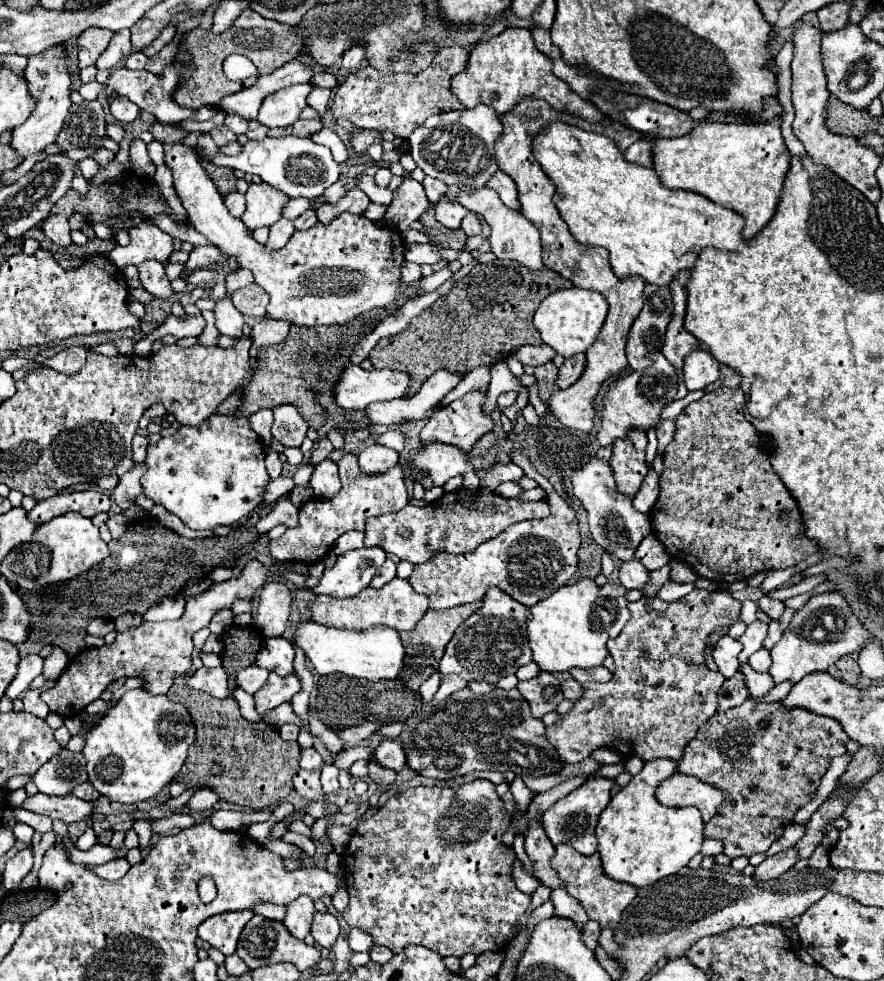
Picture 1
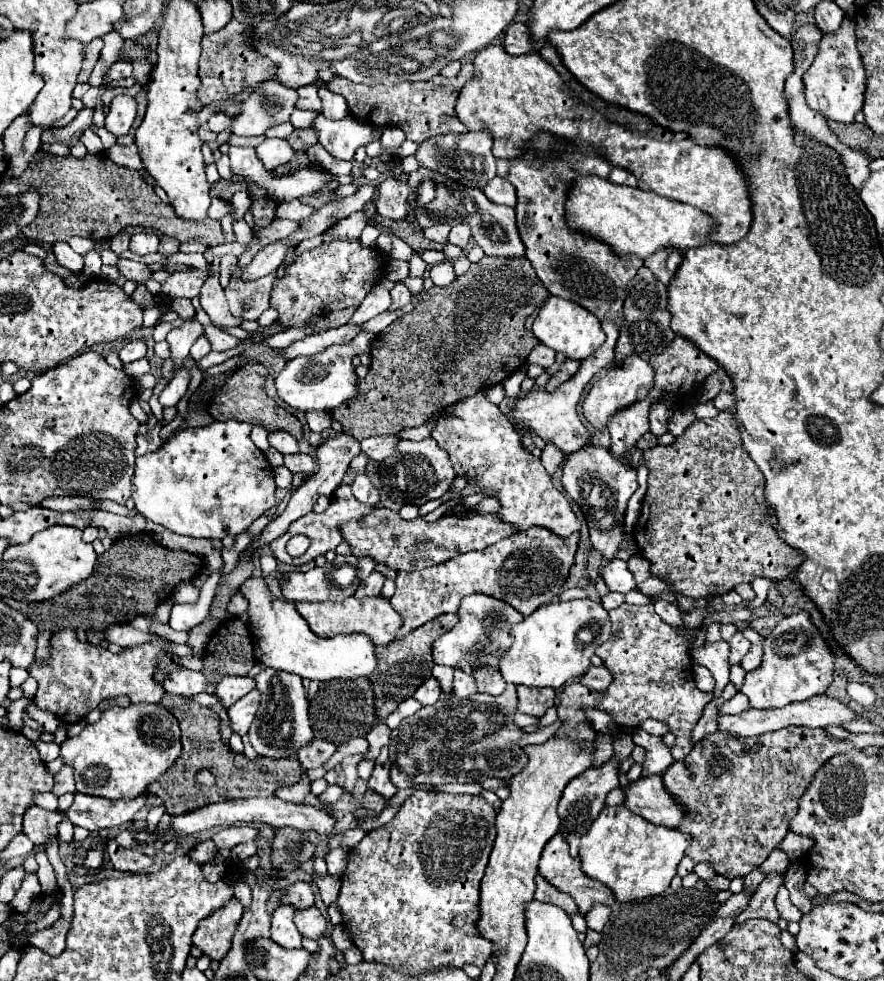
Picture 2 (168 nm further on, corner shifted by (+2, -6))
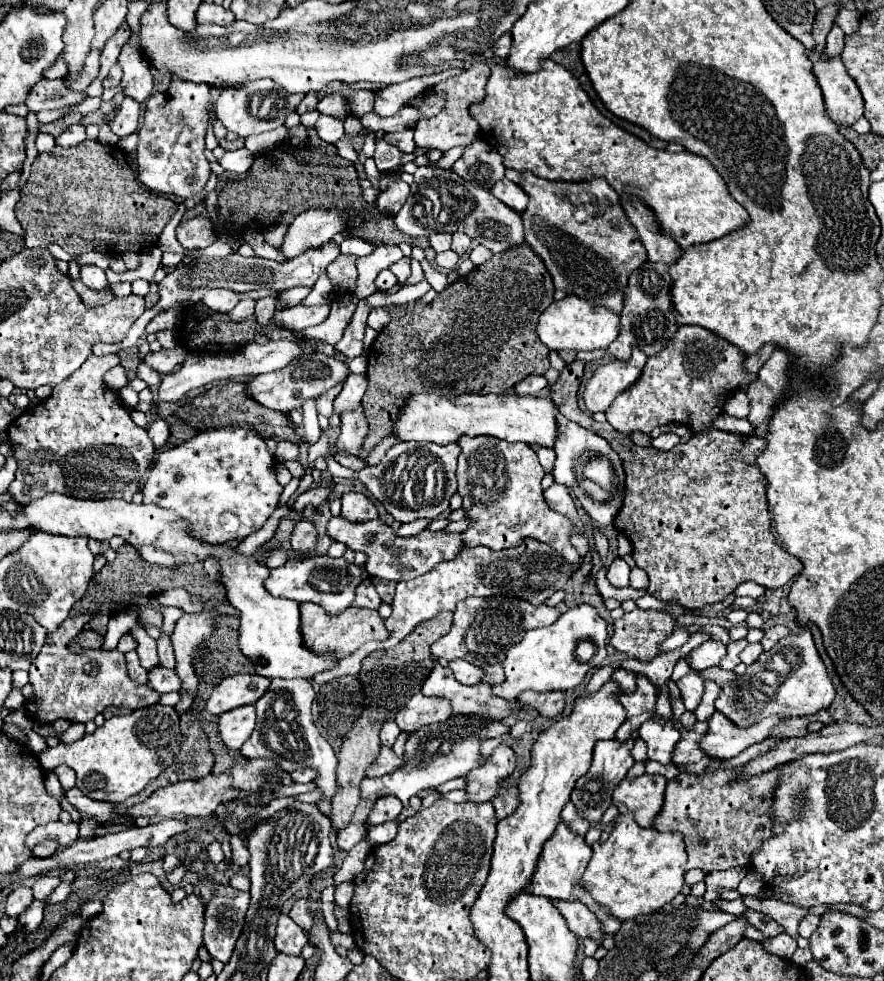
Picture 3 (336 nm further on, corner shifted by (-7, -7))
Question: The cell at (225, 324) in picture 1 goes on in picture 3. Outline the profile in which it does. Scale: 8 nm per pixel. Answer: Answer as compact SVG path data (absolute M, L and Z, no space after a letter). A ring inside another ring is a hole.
M216 288L216 290L208 290L206 296L202 298L202 302L214 310L214 312L230 312L236 304L238 304L238 296L230 290L224 290L224 288Z

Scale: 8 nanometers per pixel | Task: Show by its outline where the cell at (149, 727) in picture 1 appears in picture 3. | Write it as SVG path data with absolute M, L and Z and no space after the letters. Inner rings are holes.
M154 704L130 714L112 716L94 734L86 734L78 742L58 744L38 754L44 768L66 764L76 772L76 786L92 800L124 802L144 790L144 786L162 774L176 758L182 746L180 720L172 706Z

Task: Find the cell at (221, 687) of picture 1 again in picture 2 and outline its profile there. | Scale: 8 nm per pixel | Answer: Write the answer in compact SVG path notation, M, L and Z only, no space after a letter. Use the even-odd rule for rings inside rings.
M175 669L171 671L161 687L167 691L167 693L173 693L173 695L181 695L181 697L193 697L201 691L205 691L207 687L207 681L203 677L201 671L189 671L189 669Z

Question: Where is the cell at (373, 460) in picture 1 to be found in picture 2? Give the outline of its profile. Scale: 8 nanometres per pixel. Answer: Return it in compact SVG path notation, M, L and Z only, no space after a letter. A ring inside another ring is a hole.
M359 473L351 485L351 491L357 497L357 501L371 505L371 507L379 505L379 491L375 489L371 473Z

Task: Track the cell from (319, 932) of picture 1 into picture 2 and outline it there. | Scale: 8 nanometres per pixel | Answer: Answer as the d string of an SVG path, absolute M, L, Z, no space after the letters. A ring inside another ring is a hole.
M317 907L297 909L293 921L295 921L295 927L299 929L299 933L309 939L319 939L327 927L327 921Z

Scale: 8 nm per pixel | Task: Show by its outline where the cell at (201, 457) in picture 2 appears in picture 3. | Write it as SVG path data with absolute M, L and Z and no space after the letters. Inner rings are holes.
M222 426L160 452L142 494L146 504L152 502L184 518L190 524L190 536L220 544L258 532L276 510L282 490L276 480L276 460L266 450L264 438L250 428Z

